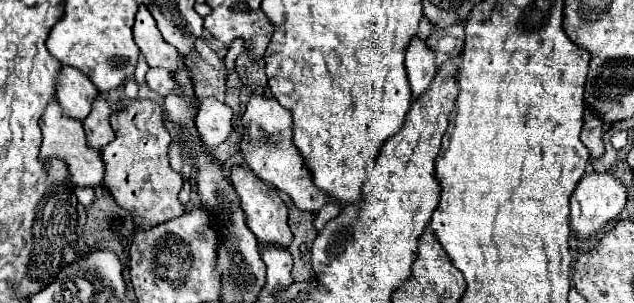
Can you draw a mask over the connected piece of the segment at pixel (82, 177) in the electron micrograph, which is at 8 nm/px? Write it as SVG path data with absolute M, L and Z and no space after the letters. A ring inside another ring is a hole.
M51 101L41 117L41 131L43 131L43 143L41 143L41 153L39 153L41 159L47 159L49 155L59 155L61 159L65 159L71 171L71 179L79 187L101 187L103 185L105 163L101 159L101 153L93 151L93 147L85 143L83 123L79 119L65 117L57 101Z

